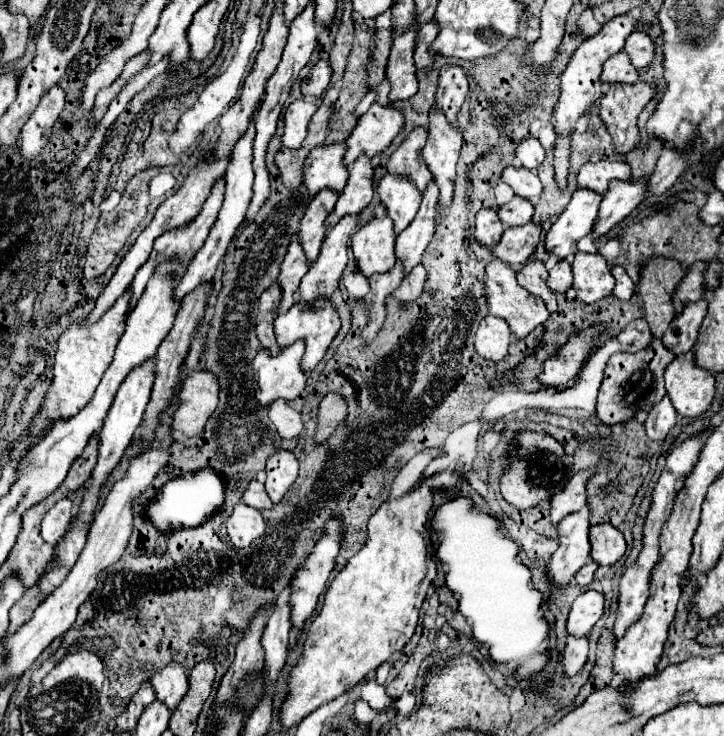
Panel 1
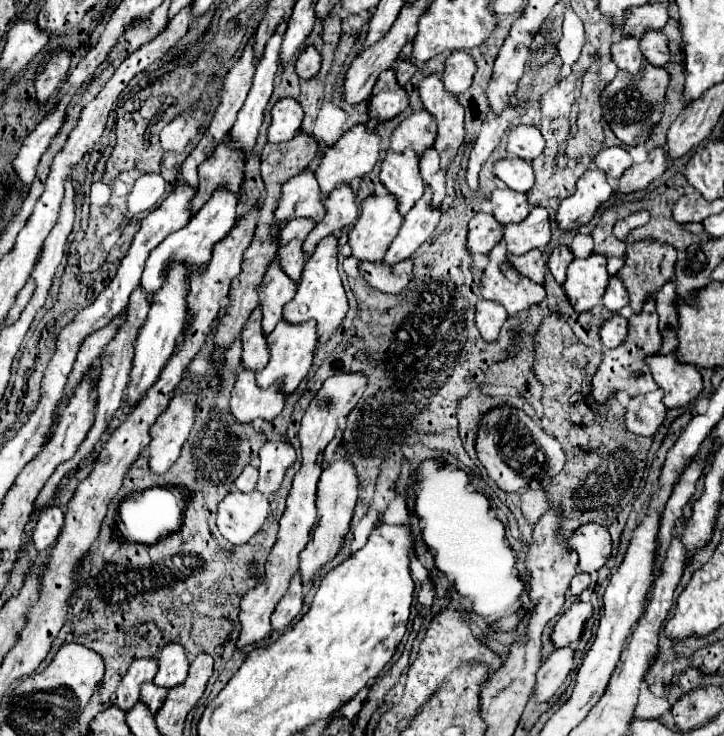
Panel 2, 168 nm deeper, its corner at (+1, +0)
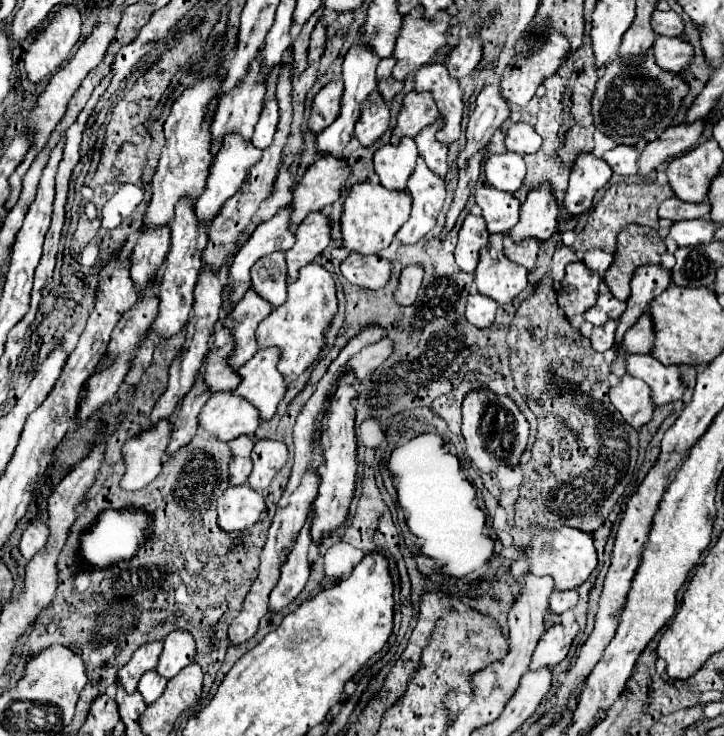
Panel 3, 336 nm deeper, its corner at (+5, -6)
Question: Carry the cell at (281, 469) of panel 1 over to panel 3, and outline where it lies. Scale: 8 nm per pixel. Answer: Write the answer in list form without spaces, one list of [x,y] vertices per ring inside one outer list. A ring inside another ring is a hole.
[[[268,438],[256,440],[256,444],[252,448],[254,468],[246,480],[248,486],[258,492],[268,488],[268,484],[272,482],[276,472],[286,464],[286,460],[288,460],[288,452],[286,452],[284,442],[268,440]]]

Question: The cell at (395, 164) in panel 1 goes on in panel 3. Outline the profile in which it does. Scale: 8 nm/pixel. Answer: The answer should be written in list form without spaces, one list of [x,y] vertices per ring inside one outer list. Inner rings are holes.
[[[408,92],[404,96],[404,104],[396,118],[396,126],[392,128],[390,144],[398,144],[402,136],[414,138],[424,126],[430,126],[438,116],[438,108],[430,92]]]

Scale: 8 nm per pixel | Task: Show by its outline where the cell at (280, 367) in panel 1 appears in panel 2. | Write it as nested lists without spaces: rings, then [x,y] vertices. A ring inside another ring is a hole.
[[[242,370],[232,388],[230,408],[240,422],[252,422],[256,418],[272,420],[282,412],[286,398],[288,394],[282,386],[272,384],[270,388],[260,388],[256,384],[256,372]]]

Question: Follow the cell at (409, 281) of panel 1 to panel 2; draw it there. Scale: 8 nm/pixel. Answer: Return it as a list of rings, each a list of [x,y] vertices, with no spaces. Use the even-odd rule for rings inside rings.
[[[412,260],[394,264],[394,268],[386,268],[382,262],[360,264],[360,272],[364,274],[372,288],[386,294],[400,294],[412,282]]]

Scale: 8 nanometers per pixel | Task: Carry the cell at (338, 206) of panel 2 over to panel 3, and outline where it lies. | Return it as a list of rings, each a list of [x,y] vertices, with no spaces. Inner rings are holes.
[[[322,212],[308,214],[302,224],[296,228],[296,244],[286,252],[288,278],[298,278],[298,270],[310,262],[314,262],[330,242],[330,224],[328,216]]]

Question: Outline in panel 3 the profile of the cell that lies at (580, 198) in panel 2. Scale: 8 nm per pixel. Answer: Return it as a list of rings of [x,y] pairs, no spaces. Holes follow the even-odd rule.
[[[582,152],[574,160],[570,172],[570,184],[566,188],[564,208],[568,214],[584,214],[594,200],[598,188],[606,186],[612,176],[612,168],[594,152]]]

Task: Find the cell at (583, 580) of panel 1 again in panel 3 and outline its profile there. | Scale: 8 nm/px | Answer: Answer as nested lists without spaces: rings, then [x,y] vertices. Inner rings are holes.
[[[532,522],[530,524],[530,544],[524,546],[520,558],[510,564],[510,568],[506,570],[504,576],[506,576],[506,584],[514,584],[514,582],[520,584],[520,580],[528,572],[532,572],[534,576],[552,576],[554,590],[566,590],[566,592],[554,592],[550,596],[550,612],[562,614],[576,606],[578,592],[574,588],[578,588],[580,584],[584,584],[588,580],[588,576],[592,574],[596,564],[598,564],[598,560],[596,560],[594,540],[586,532],[582,532],[578,528],[570,528],[570,526],[562,526],[556,530],[544,530]]]

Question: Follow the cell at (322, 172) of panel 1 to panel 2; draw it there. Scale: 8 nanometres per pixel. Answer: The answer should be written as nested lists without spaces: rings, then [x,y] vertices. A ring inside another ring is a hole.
[[[304,170],[300,174],[292,176],[282,186],[282,198],[280,198],[276,216],[274,216],[276,218],[274,226],[282,226],[284,222],[290,222],[298,216],[320,222],[322,216],[326,214],[324,200],[326,200],[326,196],[322,194],[314,172]]]

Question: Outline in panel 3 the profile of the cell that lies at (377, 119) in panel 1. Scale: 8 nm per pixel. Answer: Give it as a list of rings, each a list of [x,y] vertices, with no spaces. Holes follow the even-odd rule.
[[[318,158],[292,190],[292,200],[288,204],[292,210],[290,230],[310,212],[318,212],[338,200],[348,174],[350,168],[344,160]]]

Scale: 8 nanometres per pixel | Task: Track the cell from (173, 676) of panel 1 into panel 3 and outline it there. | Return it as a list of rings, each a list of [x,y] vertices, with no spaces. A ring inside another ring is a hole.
[[[172,630],[164,640],[164,650],[158,660],[158,674],[164,678],[174,678],[184,666],[192,664],[196,654],[194,636],[188,630]]]

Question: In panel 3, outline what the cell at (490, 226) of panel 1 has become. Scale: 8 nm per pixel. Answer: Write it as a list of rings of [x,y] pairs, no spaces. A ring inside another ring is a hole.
[[[468,214],[460,232],[458,232],[458,244],[454,250],[456,264],[464,272],[474,272],[478,264],[478,252],[488,242],[488,230],[482,216]]]

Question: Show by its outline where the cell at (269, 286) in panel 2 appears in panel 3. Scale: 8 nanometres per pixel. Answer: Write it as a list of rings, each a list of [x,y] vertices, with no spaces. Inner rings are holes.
[[[248,290],[242,302],[226,318],[220,320],[222,326],[228,328],[234,336],[234,350],[226,360],[230,368],[236,370],[258,352],[256,326],[262,322],[262,318],[266,318],[266,314],[270,314],[270,306],[266,306],[266,302],[262,302],[254,290]]]

